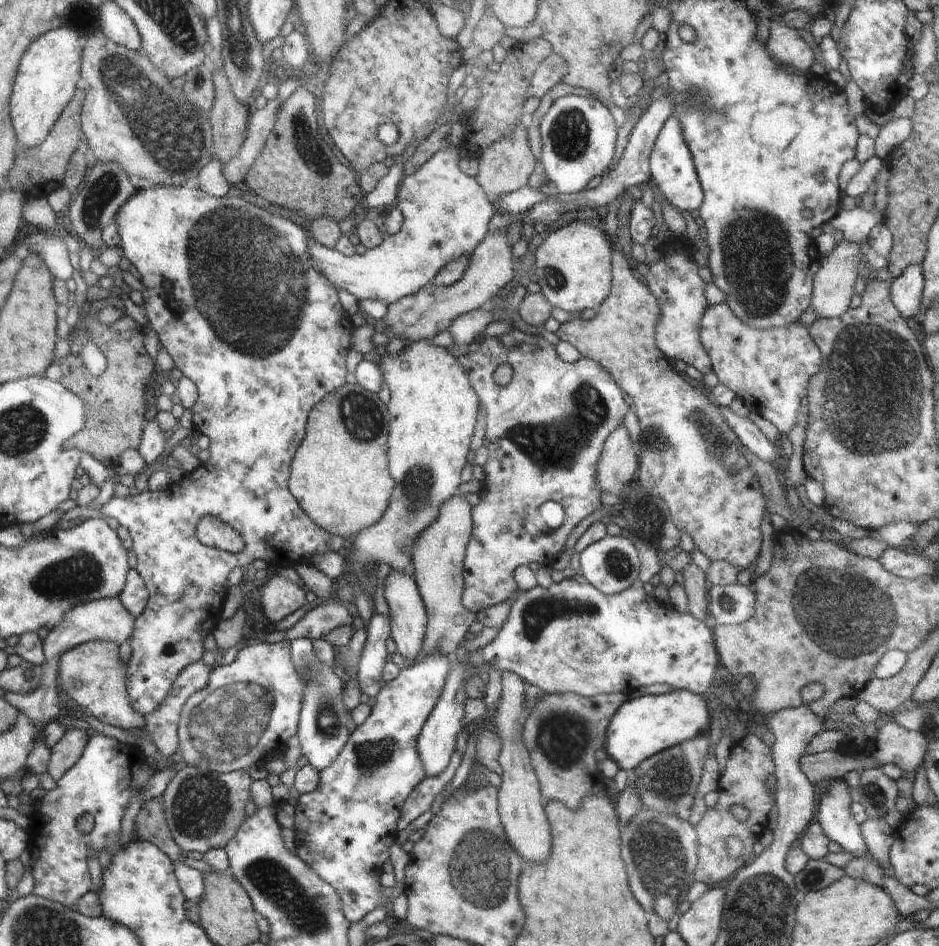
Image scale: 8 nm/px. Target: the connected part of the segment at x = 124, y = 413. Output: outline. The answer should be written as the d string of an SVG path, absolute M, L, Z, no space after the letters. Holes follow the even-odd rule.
M127 314L120 320L116 324L102 324L102 330L105 332L95 337L107 360L102 376L96 377L90 374L86 368L86 358L81 356L84 350L82 344L86 342L86 324L88 324L83 315L80 318L80 326L76 330L78 341L75 342L72 352L66 356L66 359L59 363L62 372L59 382L66 388L81 395L82 386L86 382L86 396L81 397L85 399L87 406L87 421L85 430L73 438L74 446L77 446L78 450L90 453L90 456L98 462L115 469L119 466L119 456L125 450L137 449L142 442L144 426L151 421L150 401L145 400L145 390L151 378L160 371L155 364L155 358L152 358L146 350L143 326L138 326L138 322ZM128 322L130 322L128 332L116 334L118 330L124 330Z

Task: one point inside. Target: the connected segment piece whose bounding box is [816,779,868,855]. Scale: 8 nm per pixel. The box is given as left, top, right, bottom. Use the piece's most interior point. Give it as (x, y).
(834, 813)

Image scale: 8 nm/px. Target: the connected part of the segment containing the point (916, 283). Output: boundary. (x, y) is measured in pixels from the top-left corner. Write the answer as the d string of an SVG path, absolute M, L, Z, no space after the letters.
M910 265L893 282L893 303L904 318L918 316L923 306L923 267Z

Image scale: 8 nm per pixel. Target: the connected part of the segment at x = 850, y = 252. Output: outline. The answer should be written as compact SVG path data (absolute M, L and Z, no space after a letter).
M842 239L822 261L814 285L813 305L820 317L839 317L854 296L860 244Z

